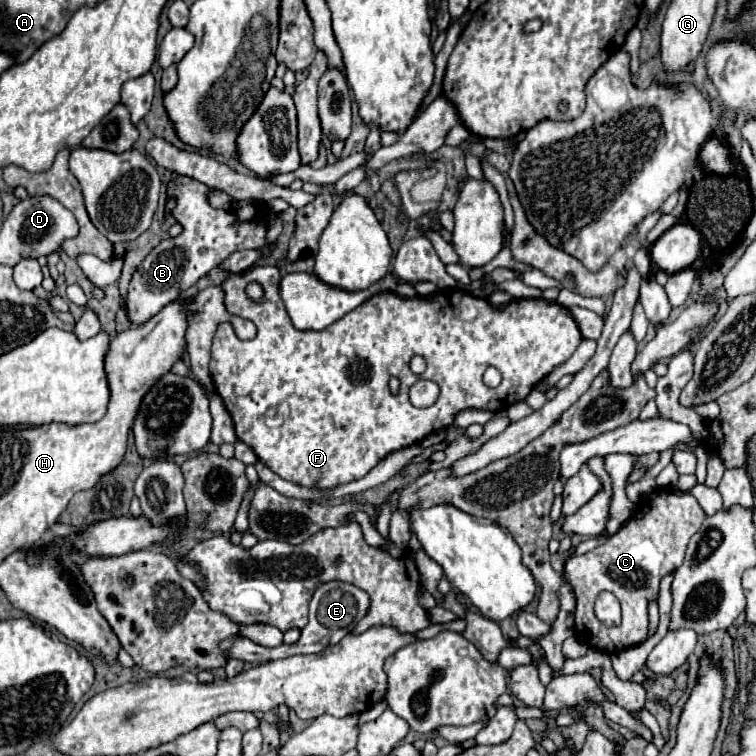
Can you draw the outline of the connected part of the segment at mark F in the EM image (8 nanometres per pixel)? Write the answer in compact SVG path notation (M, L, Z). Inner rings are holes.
M266 265L246 275L228 275L222 283L226 307L232 315L250 319L258 327L258 335L252 341L242 341L236 337L230 323L222 323L212 341L210 375L216 393L222 397L234 421L238 439L250 445L258 459L282 479L302 487L330 489L360 479L388 453L410 447L432 431L446 429L462 409L486 409L494 413L524 401L532 387L554 367L566 363L582 341L574 319L558 303L548 303L544 299L514 299L506 307L494 309L486 299L456 289L436 291L426 299L402 299L394 293L378 293L322 331L298 331L284 309L278 285L278 267ZM248 283L258 283L264 289L262 301L252 301L246 295ZM414 355L426 359L424 379L440 387L438 401L426 409L416 409L408 399L408 389L420 379L420 375L414 375L408 367ZM490 365L502 373L502 383L496 389L482 383L482 375ZM390 377L400 379L398 395L392 395L388 389Z

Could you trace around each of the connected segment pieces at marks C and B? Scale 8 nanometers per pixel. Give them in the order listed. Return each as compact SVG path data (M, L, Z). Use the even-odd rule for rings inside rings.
M656 489L638 503L632 519L616 535L612 535L600 547L580 557L572 557L566 563L566 573L576 593L574 631L578 639L608 653L642 643L648 633L648 603L658 599L662 577L670 575L682 565L688 541L700 529L704 519L704 509L688 491ZM606 589L622 603L624 621L616 627L602 625L594 615L594 601L598 593Z
M178 175L168 183L168 197L172 199L176 197L176 203L172 207L172 217L178 219L178 223L182 225L182 233L174 239L160 241L134 271L128 289L128 313L132 325L144 325L164 305L176 301L180 293L196 285L200 277L208 275L216 265L220 265L230 253L238 251L238 239L240 239L240 249L256 249L264 257L274 251L276 243L268 243L266 239L268 211L262 203L258 203L256 219L238 221L238 215L234 211L214 209L210 205L208 201L210 191L212 189L208 189L204 183L186 175Z

